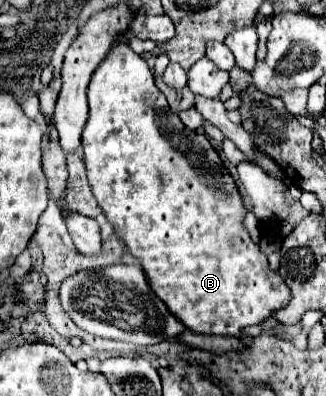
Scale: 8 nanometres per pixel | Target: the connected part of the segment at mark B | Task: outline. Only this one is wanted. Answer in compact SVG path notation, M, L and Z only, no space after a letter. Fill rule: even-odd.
M120 35L118 41L114 41L114 45L112 45L110 53L104 57L102 65L96 67L96 71L92 73L92 79L90 79L90 85L88 85L88 105L90 105L90 115L88 115L88 121L86 121L84 131L82 131L82 149L84 149L84 163L86 163L92 193L96 197L98 205L102 207L106 219L114 225L116 235L126 243L128 251L142 261L142 267L144 267L144 273L146 273L146 277L150 281L150 287L154 289L154 293L158 297L162 297L162 301L168 305L168 309L190 331L210 333L210 335L234 335L234 337L240 335L242 327L256 325L256 323L264 321L266 317L270 317L272 311L282 309L290 299L290 291L288 291L286 283L280 279L280 275L276 271L270 271L268 259L262 253L258 253L258 247L254 245L248 231L244 229L242 217L244 217L246 209L242 207L242 201L240 201L238 189L234 185L234 179L230 177L230 173L222 165L220 155L210 145L210 141L202 133L188 131L184 127L184 123L180 121L180 117L170 111L166 97L154 85L154 75L152 75L150 67L146 65L146 61L140 55L136 55L130 49L128 39L124 35Z

